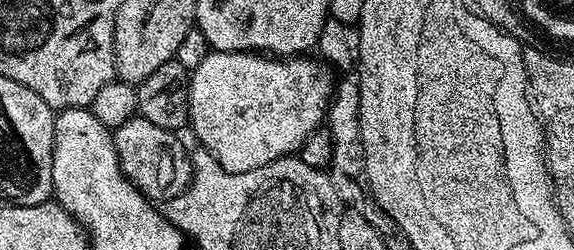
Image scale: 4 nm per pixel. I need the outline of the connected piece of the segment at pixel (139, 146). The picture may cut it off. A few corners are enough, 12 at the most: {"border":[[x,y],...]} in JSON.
{"border":[[138,114],[114,129],[121,170],[152,202],[193,175],[170,128]]}

